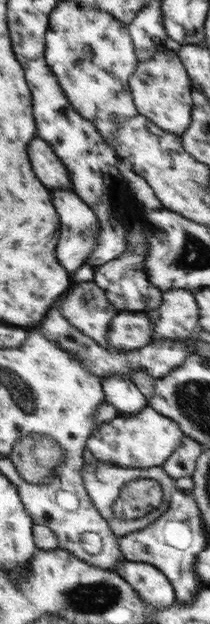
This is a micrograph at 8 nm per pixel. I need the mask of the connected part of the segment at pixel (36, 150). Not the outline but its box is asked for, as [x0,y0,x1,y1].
[29,137,73,191]

